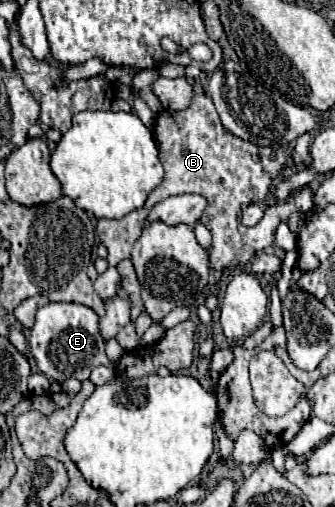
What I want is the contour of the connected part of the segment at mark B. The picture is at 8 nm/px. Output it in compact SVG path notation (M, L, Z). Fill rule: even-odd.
M206 93L194 95L190 107L184 111L162 111L156 117L154 133L158 139L160 161L166 171L162 183L152 191L144 207L128 213L124 219L118 221L98 219L96 233L102 245L106 245L108 249L106 259L110 265L118 265L122 259L130 257L130 251L146 225L146 215L156 203L170 196L200 193L202 197L208 199L208 207L202 213L202 223L212 233L212 245L208 249L208 255L210 255L210 269L214 271L248 263L250 259L256 257L256 253L274 243L274 231L280 221L287 222L294 209L308 211L312 207L312 191L310 187L304 187L298 193L294 193L288 201L278 201L276 205L264 211L260 223L268 225L256 225L256 227L242 225L240 221L242 207L250 205L252 199L256 201L266 199L272 175L278 175L278 171L284 167L286 155L280 147L258 147L228 133L222 127L216 109Z

